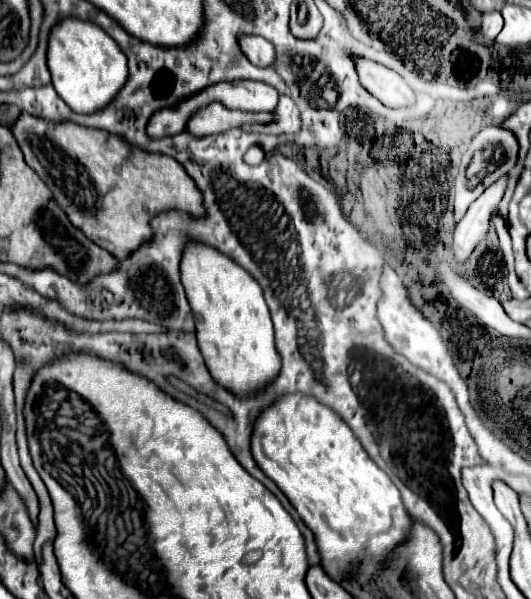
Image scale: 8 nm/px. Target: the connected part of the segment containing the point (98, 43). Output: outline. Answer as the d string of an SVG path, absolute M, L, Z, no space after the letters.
M66 18L50 32L48 68L54 90L78 114L90 114L98 112L98 108L106 108L128 80L126 56L118 44L96 24L78 18Z

